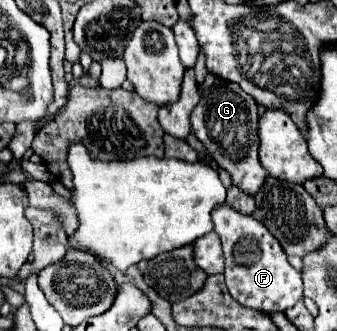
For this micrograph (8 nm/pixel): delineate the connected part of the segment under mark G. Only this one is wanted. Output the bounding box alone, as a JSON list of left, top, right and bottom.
[190,72,268,194]

